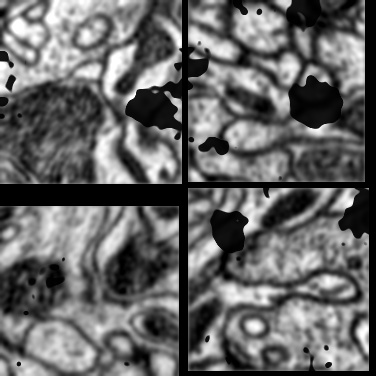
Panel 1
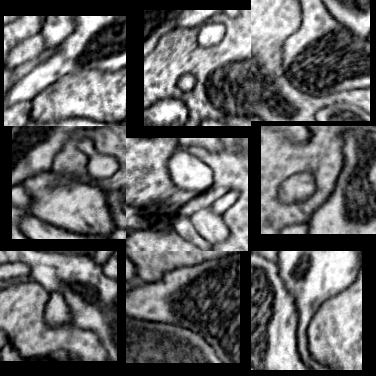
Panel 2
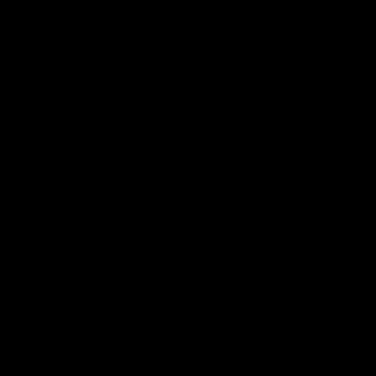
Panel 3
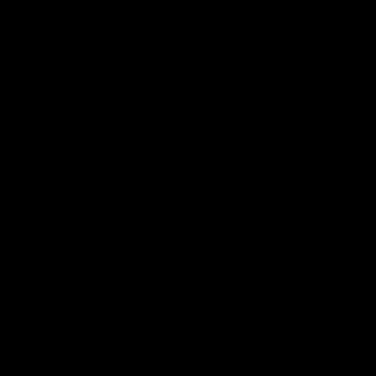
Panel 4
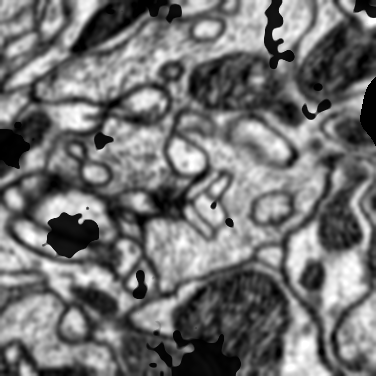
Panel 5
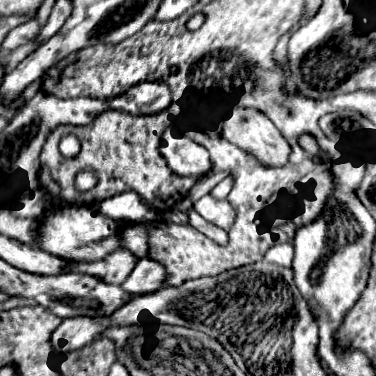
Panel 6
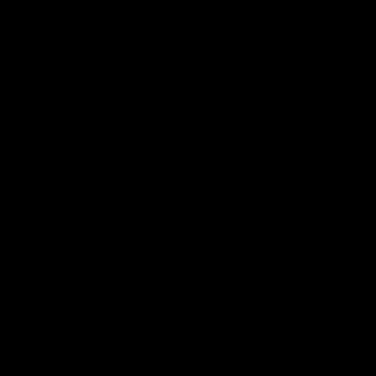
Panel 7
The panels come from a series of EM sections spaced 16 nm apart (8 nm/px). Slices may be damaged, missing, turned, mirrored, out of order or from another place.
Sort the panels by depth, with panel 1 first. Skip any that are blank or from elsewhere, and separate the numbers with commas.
1, 6, 5, 2

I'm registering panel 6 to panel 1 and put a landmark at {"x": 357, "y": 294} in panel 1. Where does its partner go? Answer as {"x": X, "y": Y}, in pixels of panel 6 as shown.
{"x": 170, "y": 103}

